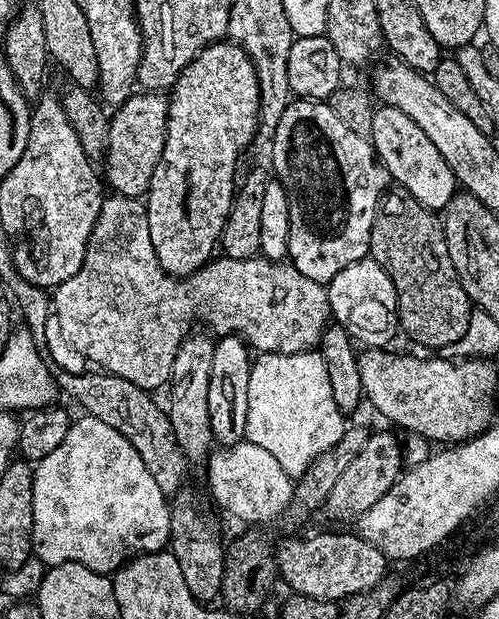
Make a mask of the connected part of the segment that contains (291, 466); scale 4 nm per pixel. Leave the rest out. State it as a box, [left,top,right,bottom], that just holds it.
[244,350,346,477]

